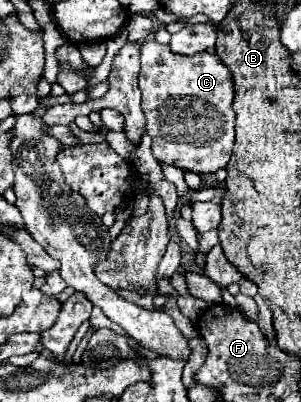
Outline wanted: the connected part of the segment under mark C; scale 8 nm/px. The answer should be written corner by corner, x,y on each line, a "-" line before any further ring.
155,40
141,46
141,72
139,72
141,108
147,118
147,134
153,138
153,156
161,164
169,164
195,174
211,174
225,168
231,158
231,148
235,142
235,114
231,110
233,102
233,78
219,56
209,52
199,52
193,58
179,56

